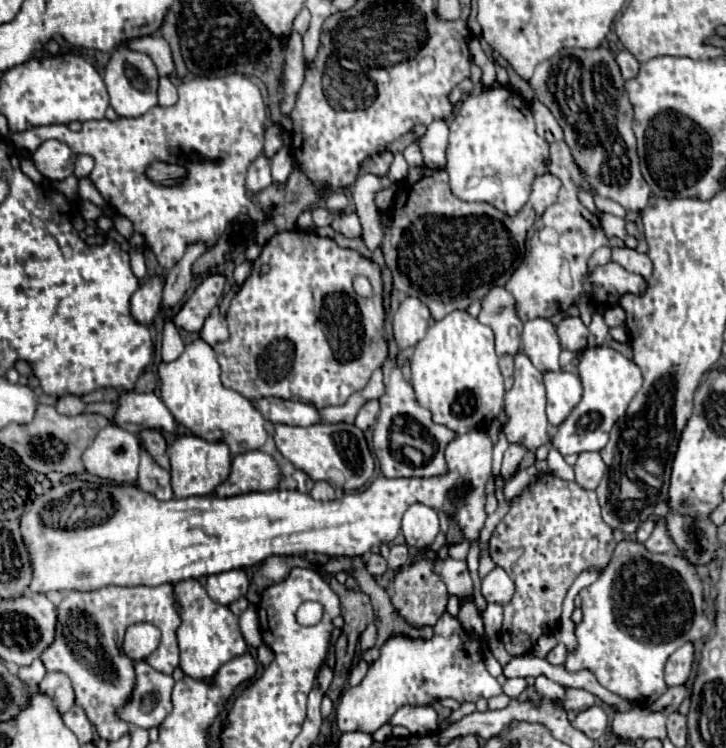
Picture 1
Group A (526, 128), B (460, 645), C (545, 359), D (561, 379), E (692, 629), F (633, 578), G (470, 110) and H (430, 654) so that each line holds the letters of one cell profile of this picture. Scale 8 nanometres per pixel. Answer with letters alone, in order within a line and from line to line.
A G
B H
C
D
E F

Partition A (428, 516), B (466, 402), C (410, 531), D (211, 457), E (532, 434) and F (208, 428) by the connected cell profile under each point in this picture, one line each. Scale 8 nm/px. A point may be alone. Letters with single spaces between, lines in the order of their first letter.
A C
B
D
E
F

